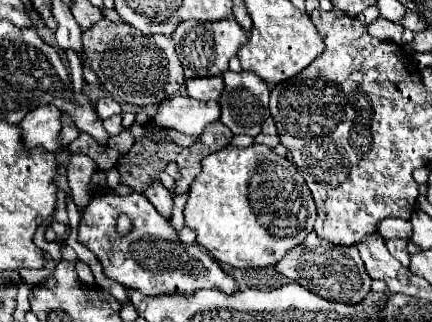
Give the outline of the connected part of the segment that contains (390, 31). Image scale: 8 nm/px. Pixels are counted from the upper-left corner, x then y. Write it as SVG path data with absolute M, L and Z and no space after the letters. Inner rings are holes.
M379 18L377 22L369 24L369 34L379 38L379 40L391 40L391 42L401 42L401 36L403 36L403 26L401 24L395 24L395 22L389 22L389 20L383 20Z

